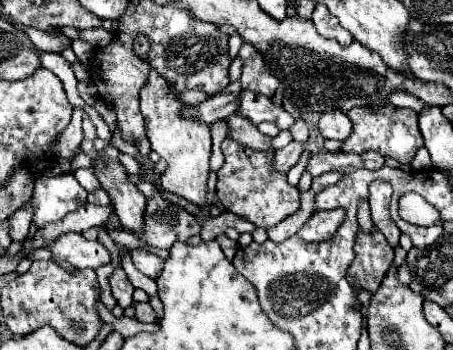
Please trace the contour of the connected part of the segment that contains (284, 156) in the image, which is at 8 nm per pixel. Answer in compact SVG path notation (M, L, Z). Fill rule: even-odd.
M289 143L283 149L275 151L275 163L273 163L273 171L281 171L281 173L289 173L289 169L299 161L301 153L305 149L305 143Z

